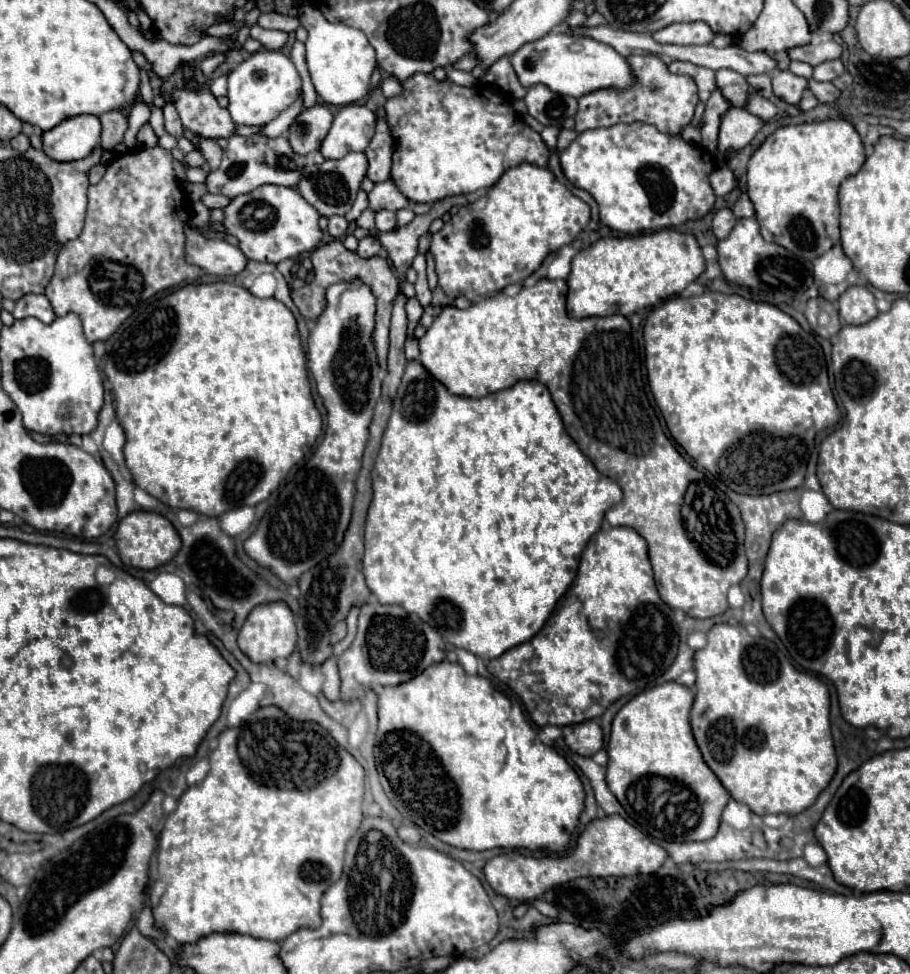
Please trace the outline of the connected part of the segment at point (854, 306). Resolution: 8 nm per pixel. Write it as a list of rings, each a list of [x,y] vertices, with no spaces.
[[[849,287],[839,297],[839,317],[849,325],[863,325],[877,317],[875,297],[867,287]]]

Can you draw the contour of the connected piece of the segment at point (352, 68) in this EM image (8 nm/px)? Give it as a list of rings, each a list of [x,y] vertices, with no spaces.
[[[303,5],[299,9],[299,21],[309,33],[305,41],[307,67],[319,97],[325,103],[337,107],[361,101],[369,93],[369,79],[373,69],[377,67],[375,51],[369,45],[365,33],[343,23],[329,23],[313,5]]]

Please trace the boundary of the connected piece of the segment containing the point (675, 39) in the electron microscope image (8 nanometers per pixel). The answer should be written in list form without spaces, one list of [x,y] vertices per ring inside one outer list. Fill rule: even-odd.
[[[703,21],[695,23],[673,23],[663,27],[661,31],[653,33],[653,39],[659,43],[673,43],[673,45],[707,45],[711,43],[715,33]]]

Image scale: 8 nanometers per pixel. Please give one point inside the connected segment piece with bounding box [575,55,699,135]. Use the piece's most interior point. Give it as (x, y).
(660, 98)

